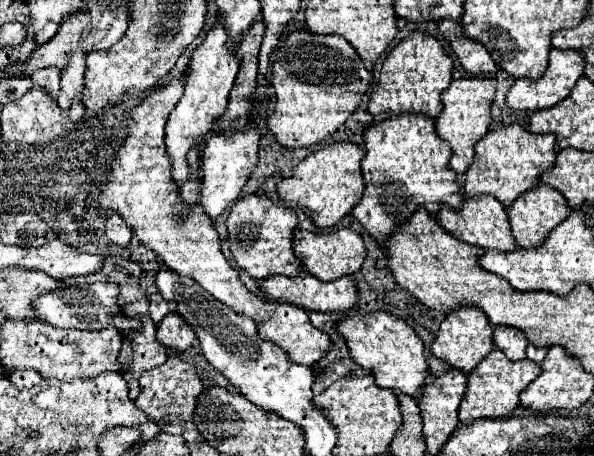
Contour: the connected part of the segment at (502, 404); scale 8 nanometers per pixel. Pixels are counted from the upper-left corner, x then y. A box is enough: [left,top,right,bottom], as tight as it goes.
[459,350,541,424]

